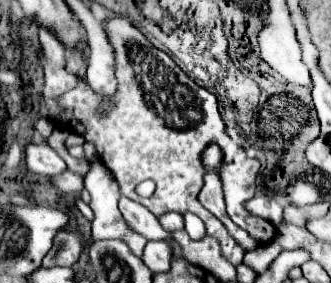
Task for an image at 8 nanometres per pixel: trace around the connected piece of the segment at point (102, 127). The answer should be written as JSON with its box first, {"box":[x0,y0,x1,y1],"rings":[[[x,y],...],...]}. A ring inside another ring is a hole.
{"box":[52,18,276,266],"rings":[[[110,18],[104,28],[116,56],[118,90],[114,108],[108,108],[108,112],[100,112],[100,96],[96,96],[96,92],[92,92],[92,88],[84,84],[86,58],[80,50],[76,50],[72,56],[66,58],[66,70],[78,78],[78,86],[58,98],[62,112],[52,118],[56,120],[54,124],[58,128],[84,136],[86,142],[94,144],[98,158],[114,174],[116,182],[120,184],[120,192],[126,198],[144,204],[154,216],[162,216],[166,212],[196,214],[204,222],[206,234],[220,240],[222,254],[226,256],[226,260],[230,260],[234,266],[242,264],[246,250],[236,244],[236,240],[228,236],[224,224],[216,220],[216,216],[212,216],[198,202],[198,192],[204,186],[204,168],[200,162],[200,152],[210,142],[220,144],[220,148],[224,150],[224,164],[220,176],[228,216],[234,220],[234,224],[248,230],[248,234],[256,242],[268,244],[276,236],[274,224],[250,214],[244,208],[244,202],[248,202],[256,194],[256,176],[260,172],[260,162],[250,160],[246,152],[238,144],[234,144],[232,138],[226,134],[226,124],[218,112],[216,96],[206,88],[198,86],[192,78],[188,78],[188,74],[184,74],[182,68],[178,68],[166,52],[152,46],[146,36],[130,24],[128,18]],[[142,180],[156,182],[156,190],[150,198],[140,198],[136,194],[136,186]]]}

